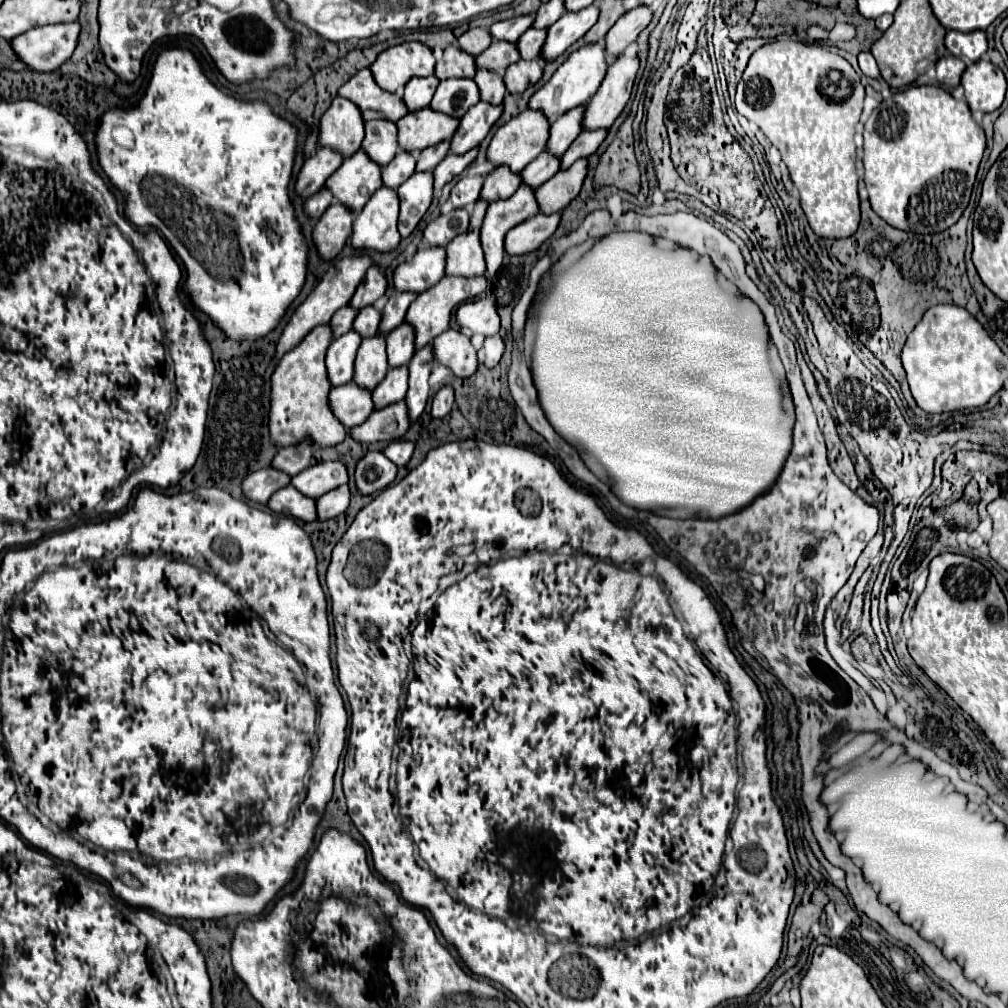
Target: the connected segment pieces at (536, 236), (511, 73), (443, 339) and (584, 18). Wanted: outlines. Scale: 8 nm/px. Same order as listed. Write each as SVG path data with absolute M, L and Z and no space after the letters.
M561 212L559 214L537 214L529 220L517 224L511 228L505 236L505 252L507 254L525 254L537 250L559 226Z
M519 60L507 68L503 76L509 92L525 92L529 86L537 84L543 76L543 66L537 60Z
M447 330L433 340L435 356L441 364L449 366L455 376L467 378L477 372L477 350L471 340L459 330Z
M591 4L581 12L565 12L553 26L547 30L547 40L543 44L543 56L547 62L561 56L571 44L575 44L587 30L597 22L599 6Z

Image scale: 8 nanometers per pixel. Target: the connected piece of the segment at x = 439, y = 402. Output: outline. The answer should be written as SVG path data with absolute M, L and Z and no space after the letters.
M445 384L441 386L441 390L435 394L433 398L433 408L431 408L431 416L433 418L443 418L451 412L453 408L453 402L455 402L455 390L451 384Z

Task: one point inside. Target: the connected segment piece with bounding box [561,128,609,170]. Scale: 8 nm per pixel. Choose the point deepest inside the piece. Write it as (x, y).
(587, 142)

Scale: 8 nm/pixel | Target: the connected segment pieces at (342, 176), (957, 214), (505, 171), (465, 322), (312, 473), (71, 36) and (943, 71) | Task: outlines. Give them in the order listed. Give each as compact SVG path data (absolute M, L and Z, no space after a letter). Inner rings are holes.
M359 150L345 158L341 168L333 172L325 186L333 192L335 200L345 202L345 206L357 212L367 204L373 192L383 186L381 166L373 162L367 152Z
M911 86L883 100L865 122L865 186L869 190L871 208L891 226L935 234L951 228L965 212L975 184L977 168L985 150L985 132L973 120L965 100L955 100L939 86Z
M501 164L487 174L487 180L481 190L481 198L487 202L509 198L519 186L521 186L521 172L513 172L509 166Z
M479 298L473 302L465 302L457 308L457 322L463 328L469 328L475 334L493 336L501 328L501 318L497 314L497 306L489 298Z
M339 460L313 464L291 478L291 484L297 486L303 494L307 494L311 498L319 498L325 492L329 492L341 484L347 484L347 482L349 482L347 466Z
M77 20L67 24L47 24L13 38L11 44L31 70L53 72L75 52L79 32L81 24Z
M945 54L937 62L937 80L939 80L939 84L943 84L947 88L959 86L963 72L965 72L965 62L963 60L957 60L955 56Z

